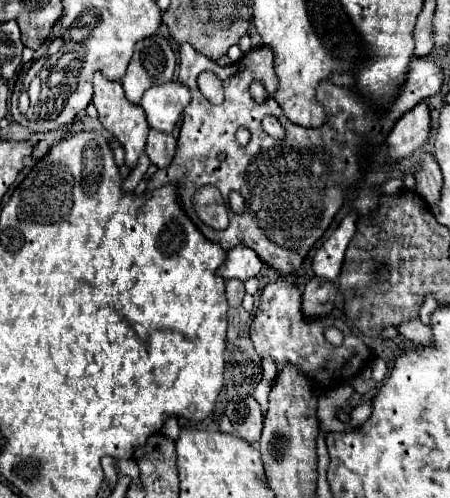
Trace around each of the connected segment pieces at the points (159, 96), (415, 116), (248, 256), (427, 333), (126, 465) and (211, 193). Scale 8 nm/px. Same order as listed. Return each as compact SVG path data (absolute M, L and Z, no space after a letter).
M171 81L145 91L141 107L145 111L151 129L161 133L173 133L183 109L191 101L191 93L179 81Z
M427 101L415 105L411 111L407 111L391 129L391 133L385 139L387 155L393 161L399 161L403 157L411 157L417 149L423 149L429 137L429 107Z
M233 247L231 251L227 251L225 255L225 263L217 269L217 273L223 279L239 279L245 281L249 277L255 277L261 271L263 263L261 259L255 255L255 251L251 251L249 247Z
M421 319L405 321L405 323L397 325L397 331L417 345L425 345L431 341L431 329L429 329L429 325L423 325Z
M127 459L127 461L117 461L117 469L119 469L119 473L129 475L131 479L137 479L137 477L139 477L139 467L137 467L137 463L135 463L133 459Z
M207 185L200 188L193 198L193 203L197 217L205 225L209 225L213 229L225 229L227 227L227 223L229 223L227 207L225 207L225 201L219 195L217 187Z

